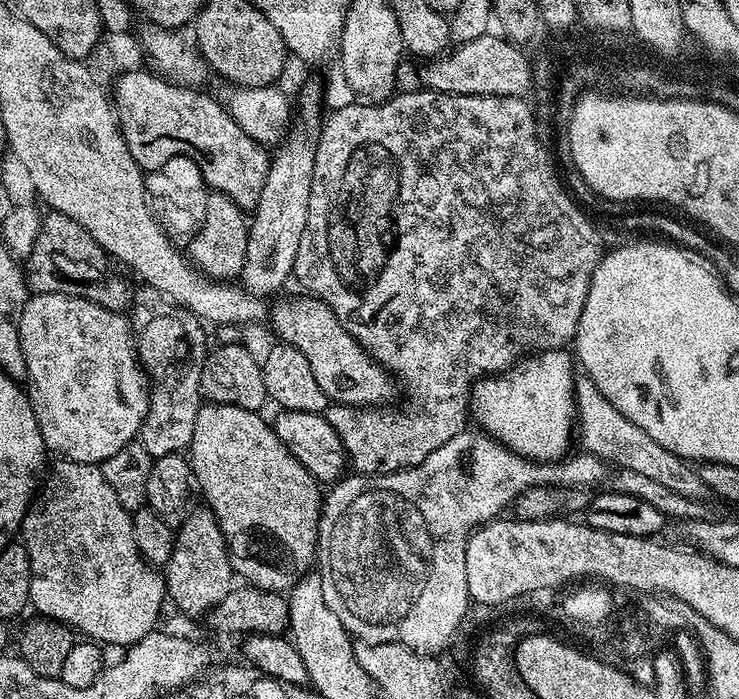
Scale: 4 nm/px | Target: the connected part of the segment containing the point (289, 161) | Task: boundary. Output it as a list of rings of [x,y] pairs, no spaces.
[[[312,84],[298,100],[298,123],[284,137],[271,157],[266,182],[260,198],[250,216],[248,241],[246,242],[246,266],[242,266],[239,283],[247,292],[268,298],[275,288],[290,280],[294,262],[298,258],[298,242],[306,230],[306,218],[310,214],[310,182],[314,174],[316,137],[322,127],[322,88]]]

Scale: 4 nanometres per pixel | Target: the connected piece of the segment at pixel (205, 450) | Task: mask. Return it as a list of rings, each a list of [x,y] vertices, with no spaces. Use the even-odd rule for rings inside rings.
[[[209,402],[201,403],[198,410],[198,418],[194,418],[194,438],[186,450],[186,455],[192,466],[195,487],[198,489],[198,492],[200,488],[201,494],[204,495],[205,501],[203,500],[203,503],[209,512],[213,512],[216,515],[222,534],[226,538],[226,546],[230,554],[233,573],[239,579],[241,576],[244,579],[241,581],[245,585],[260,588],[263,592],[279,592],[284,594],[291,590],[303,576],[307,576],[313,571],[312,563],[317,563],[320,517],[322,515],[322,488],[317,480],[312,477],[310,470],[306,470],[306,466],[302,466],[302,462],[298,462],[298,458],[294,458],[294,454],[290,454],[290,450],[286,450],[286,446],[278,438],[275,427],[269,421],[267,424],[262,416],[259,411],[243,409],[242,406]]]

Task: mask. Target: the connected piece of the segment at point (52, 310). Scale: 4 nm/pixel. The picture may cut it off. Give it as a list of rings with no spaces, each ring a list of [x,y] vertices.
[[[66,294],[29,295],[20,319],[22,354],[26,354],[27,391],[40,423],[44,447],[53,457],[100,465],[110,454],[139,437],[148,413],[150,384],[138,366],[134,333],[127,315],[111,312],[89,300]]]

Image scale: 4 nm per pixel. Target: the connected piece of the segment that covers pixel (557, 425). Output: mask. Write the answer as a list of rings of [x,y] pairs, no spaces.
[[[555,348],[549,352],[538,352],[529,355],[520,361],[519,364],[508,369],[507,372],[497,372],[495,376],[485,376],[482,380],[477,380],[472,386],[472,402],[470,405],[470,416],[473,421],[477,420],[479,427],[487,432],[493,440],[499,444],[504,444],[511,452],[516,452],[519,456],[525,456],[527,460],[539,460],[541,462],[557,462],[565,459],[569,455],[572,440],[574,444],[574,429],[577,427],[576,419],[576,382],[577,377],[572,376],[572,356],[568,350]]]

